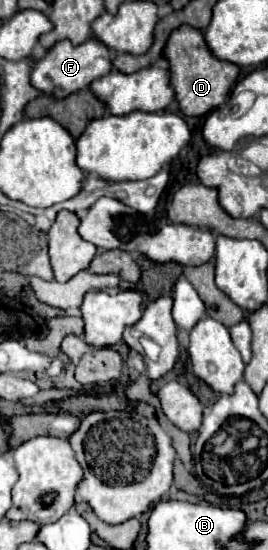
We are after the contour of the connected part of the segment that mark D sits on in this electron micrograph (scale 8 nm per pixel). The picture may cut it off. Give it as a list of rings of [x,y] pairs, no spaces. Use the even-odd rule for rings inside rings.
[[[192,26],[176,28],[170,34],[162,56],[170,64],[170,68],[168,68],[170,84],[174,88],[176,100],[178,100],[178,92],[180,92],[178,104],[180,104],[182,114],[186,114],[186,116],[204,116],[210,110],[214,110],[216,106],[220,106],[228,98],[230,88],[238,78],[238,66],[214,58],[206,46],[202,32]]]

